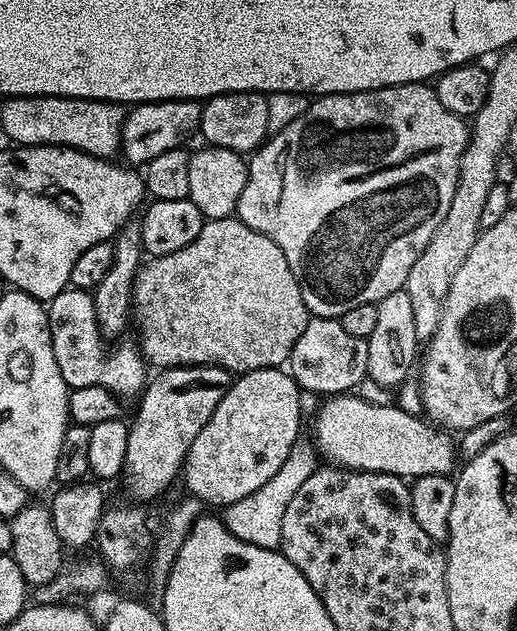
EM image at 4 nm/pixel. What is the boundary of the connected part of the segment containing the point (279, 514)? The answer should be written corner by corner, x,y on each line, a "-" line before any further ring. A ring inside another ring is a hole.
306,442
295,444
293,450
289,450
289,458
285,458
285,462
281,462
281,470
277,470
277,474
273,474
273,478
269,478
269,482
265,482
265,486
260,486
257,490
253,490
253,494
241,498
241,502
233,502
222,509
223,525
234,536
241,538
241,542
274,549
278,549
282,545
281,522
285,518
285,510
289,507
289,502
293,502
293,494
297,494
297,490
301,490
301,486
306,480
315,474
317,467
316,453
313,451
312,445
307,444

